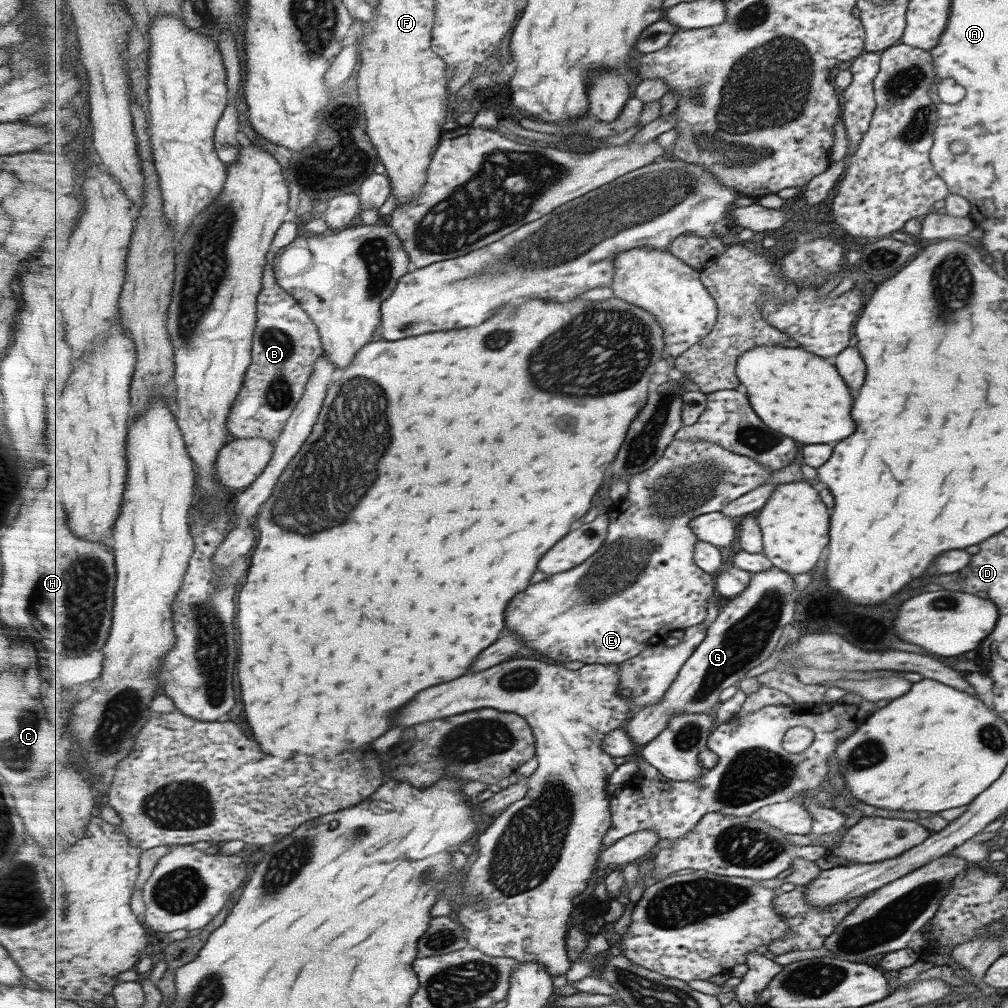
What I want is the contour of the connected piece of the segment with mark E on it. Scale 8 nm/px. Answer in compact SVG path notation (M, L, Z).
M729 451L729 470L717 466L717 462L676 468L659 480L651 498L649 484L643 482L643 474L633 476L627 480L627 497L609 510L608 537L599 552L583 564L551 575L517 594L517 598L509 602L507 632L520 636L527 648L559 662L578 660L585 665L620 665L641 654L648 646L665 644L673 630L685 631L701 624L707 618L709 598L718 604L720 595L716 590L715 576L696 563L695 549L700 540L693 532L691 522L701 515L722 512L730 502L765 484L772 471L755 458Z

